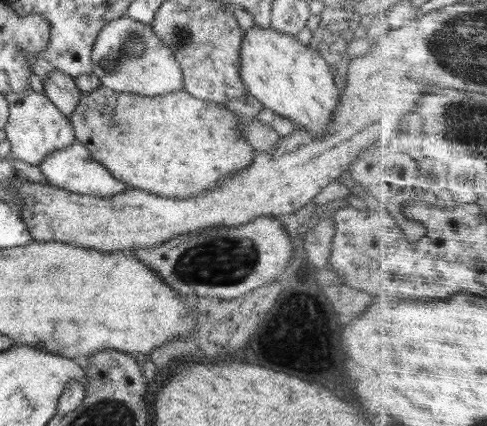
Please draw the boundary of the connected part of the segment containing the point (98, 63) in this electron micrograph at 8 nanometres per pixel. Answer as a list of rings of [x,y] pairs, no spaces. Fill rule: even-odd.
[[[127,16],[109,21],[95,39],[92,55],[92,72],[100,83],[117,92],[143,96],[161,96],[184,88],[183,73],[161,39],[146,25]]]

